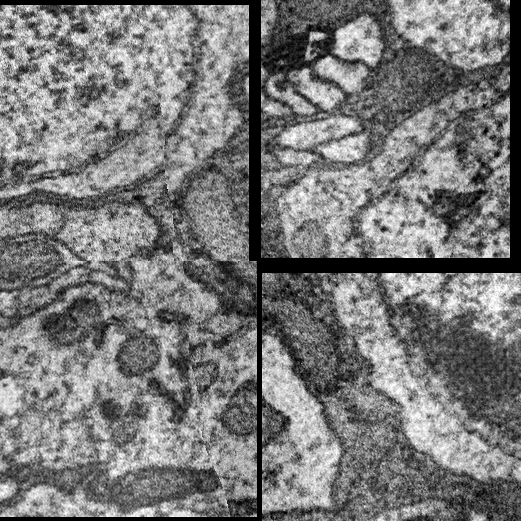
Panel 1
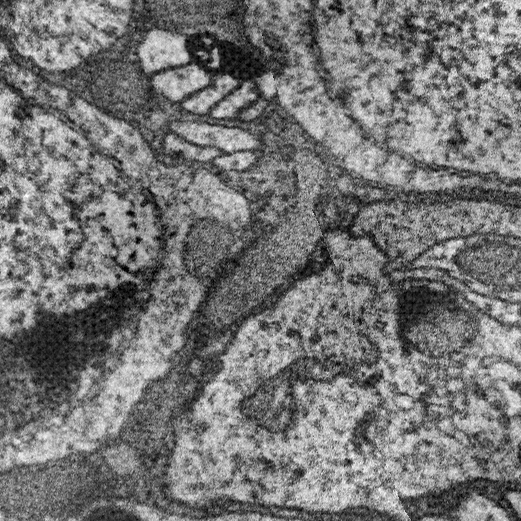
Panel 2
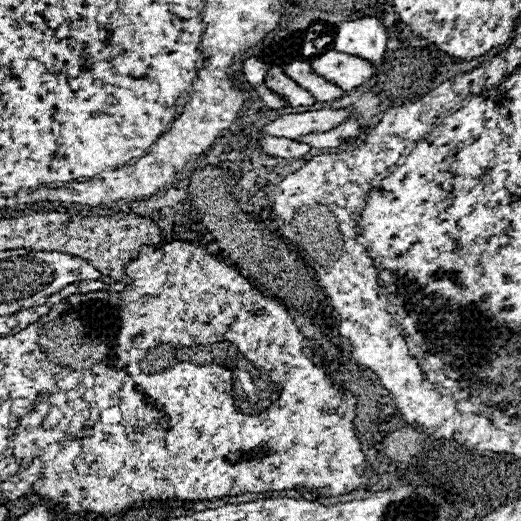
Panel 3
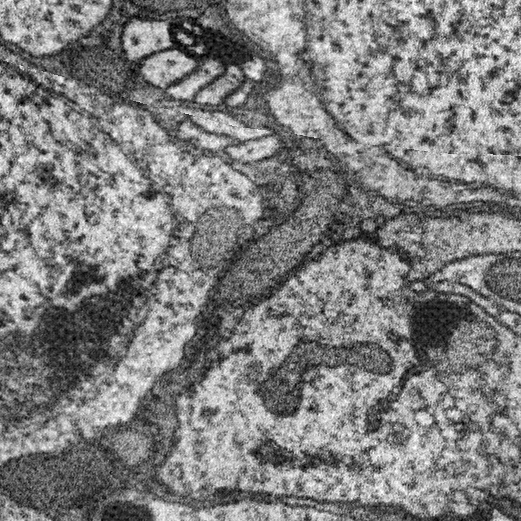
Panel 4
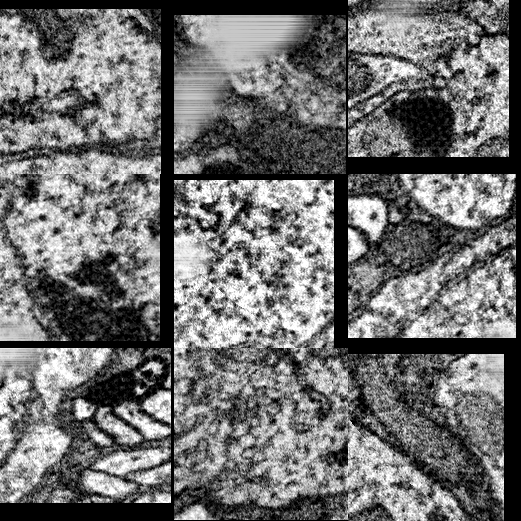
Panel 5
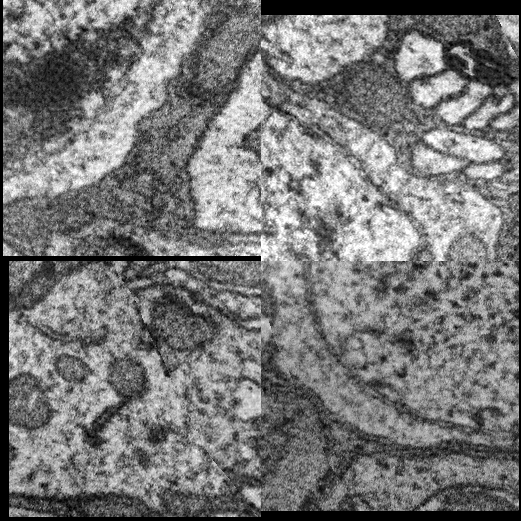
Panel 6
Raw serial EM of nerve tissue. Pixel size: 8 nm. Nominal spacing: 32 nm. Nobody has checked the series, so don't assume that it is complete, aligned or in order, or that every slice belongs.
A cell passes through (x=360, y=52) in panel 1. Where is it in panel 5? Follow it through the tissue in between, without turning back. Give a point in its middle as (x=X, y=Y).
(x=368, y=214)

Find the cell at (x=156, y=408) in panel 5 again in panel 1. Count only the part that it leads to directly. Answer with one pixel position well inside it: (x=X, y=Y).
(x=350, y=77)

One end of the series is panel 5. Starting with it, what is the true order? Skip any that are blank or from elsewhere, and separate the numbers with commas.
5, 4, 3, 2, 6, 1

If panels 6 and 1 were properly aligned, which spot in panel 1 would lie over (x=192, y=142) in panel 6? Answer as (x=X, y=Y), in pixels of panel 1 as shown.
(x=341, y=424)

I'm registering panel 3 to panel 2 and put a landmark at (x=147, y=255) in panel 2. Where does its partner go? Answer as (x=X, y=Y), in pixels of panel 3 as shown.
(x=378, y=241)

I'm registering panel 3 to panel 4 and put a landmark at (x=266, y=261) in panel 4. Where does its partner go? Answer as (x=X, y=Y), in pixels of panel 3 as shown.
(x=268, y=259)

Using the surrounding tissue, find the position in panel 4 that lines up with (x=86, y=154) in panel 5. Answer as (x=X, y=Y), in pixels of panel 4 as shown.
(x=253, y=503)

